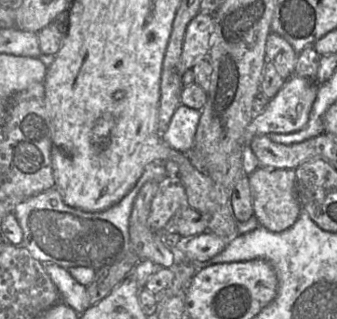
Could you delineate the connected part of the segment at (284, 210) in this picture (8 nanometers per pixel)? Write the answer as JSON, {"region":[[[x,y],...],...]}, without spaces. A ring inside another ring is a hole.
{"region":[[[258,167],[248,175],[252,194],[253,215],[259,227],[271,232],[282,232],[290,228],[301,214],[302,208],[295,188],[294,169],[267,169]]]}

